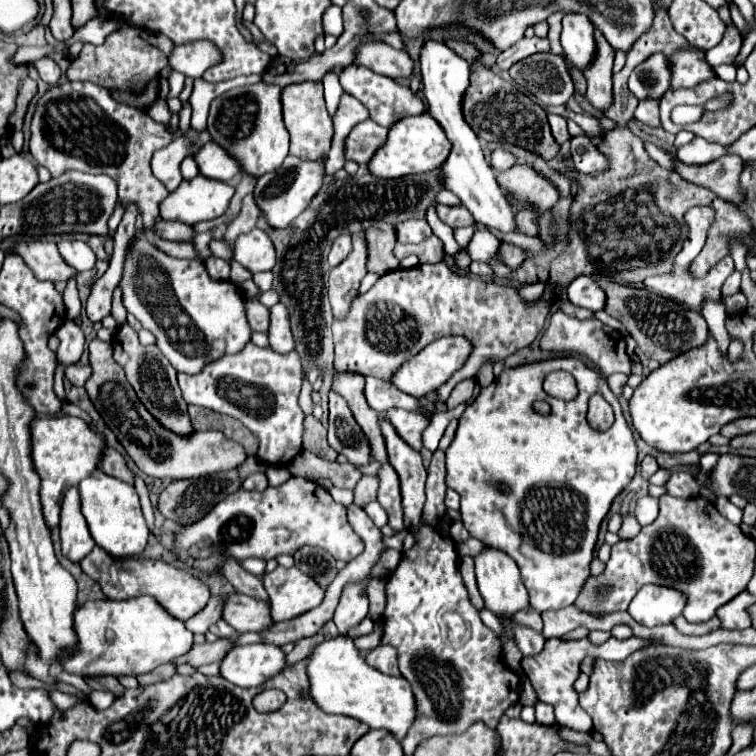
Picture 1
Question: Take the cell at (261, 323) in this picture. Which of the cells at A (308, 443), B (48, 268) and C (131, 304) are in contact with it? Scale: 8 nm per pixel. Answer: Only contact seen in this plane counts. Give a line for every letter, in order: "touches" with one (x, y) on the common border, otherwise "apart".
A: apart
B: apart
C: touches (246, 315)

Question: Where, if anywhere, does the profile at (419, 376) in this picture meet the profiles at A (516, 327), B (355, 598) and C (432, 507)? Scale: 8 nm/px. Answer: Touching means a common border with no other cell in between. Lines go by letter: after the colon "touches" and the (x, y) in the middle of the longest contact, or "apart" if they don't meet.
A: touches (431, 342)
B: apart
C: apart

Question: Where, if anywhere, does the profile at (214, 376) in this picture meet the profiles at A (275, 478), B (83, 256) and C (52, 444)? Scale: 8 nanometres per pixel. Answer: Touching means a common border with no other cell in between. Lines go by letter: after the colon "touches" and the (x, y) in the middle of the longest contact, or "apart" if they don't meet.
A: touches (278, 464)
B: apart
C: apart

